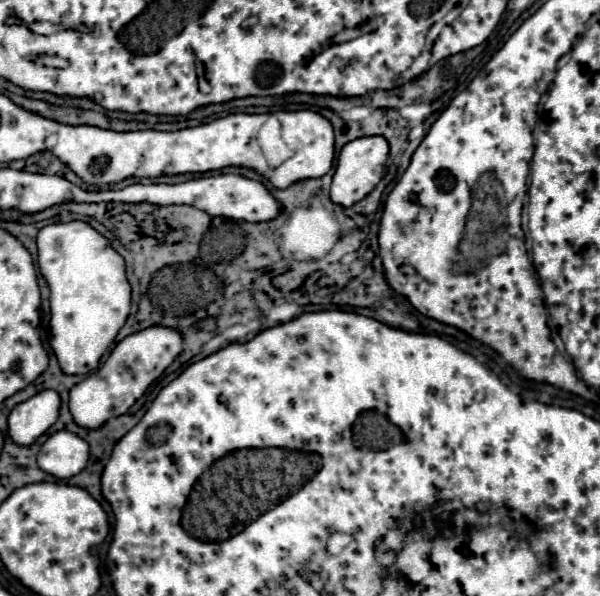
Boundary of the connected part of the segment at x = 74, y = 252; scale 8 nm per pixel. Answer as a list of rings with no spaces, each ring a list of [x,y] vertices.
[[[84,221],[54,223],[38,233],[38,267],[50,287],[50,347],[66,375],[94,371],[130,313],[124,259]]]

